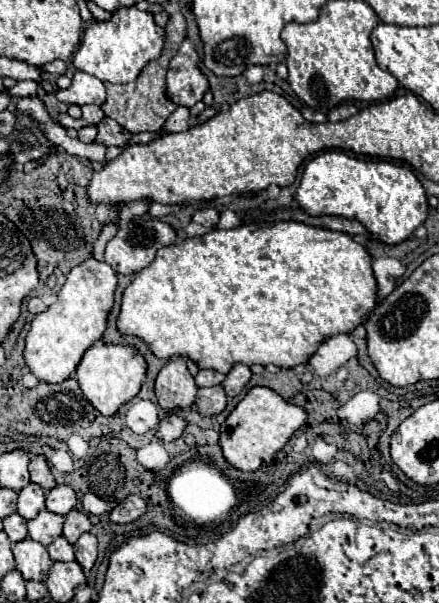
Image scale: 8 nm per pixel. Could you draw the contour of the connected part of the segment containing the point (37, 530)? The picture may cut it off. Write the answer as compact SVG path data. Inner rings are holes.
M43 509L35 519L29 521L29 537L43 545L53 543L63 529L63 517Z

